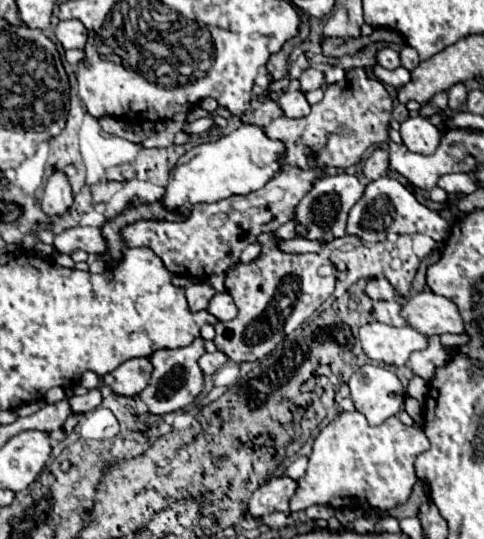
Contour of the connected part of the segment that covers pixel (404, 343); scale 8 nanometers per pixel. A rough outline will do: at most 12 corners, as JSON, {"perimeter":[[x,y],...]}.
{"perimeter":[[367,323],[359,341],[371,361],[403,367],[427,337],[413,327]]}

